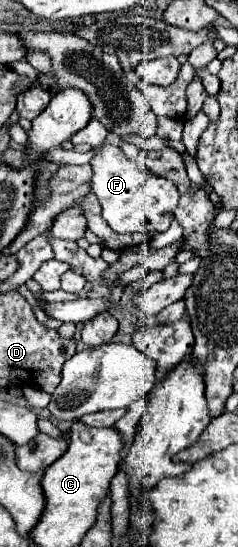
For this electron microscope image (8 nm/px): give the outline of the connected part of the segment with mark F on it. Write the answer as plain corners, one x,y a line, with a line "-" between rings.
110,139
100,145
100,151
90,165
94,169
92,191
100,199
102,217
116,233
164,233
170,227
178,205
178,189
170,179
158,177
144,165
128,161
120,147

